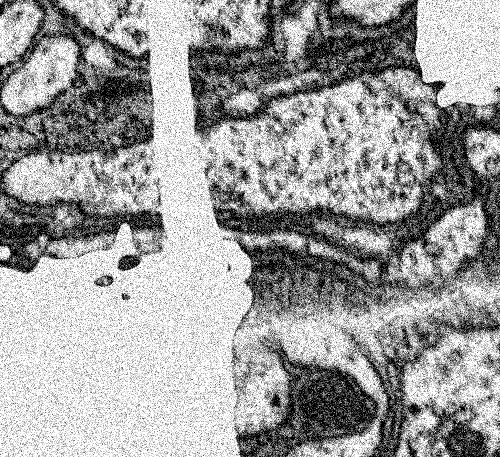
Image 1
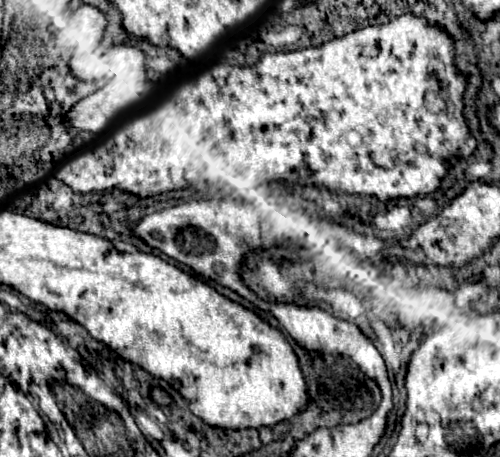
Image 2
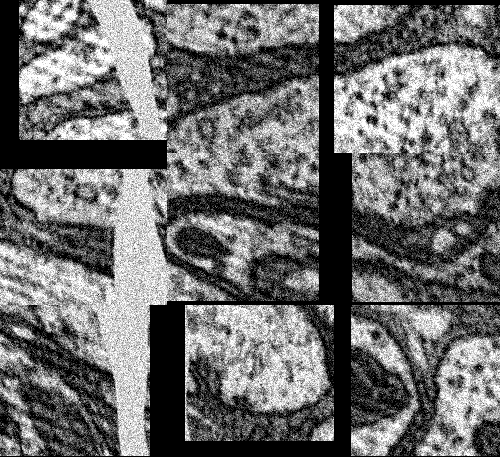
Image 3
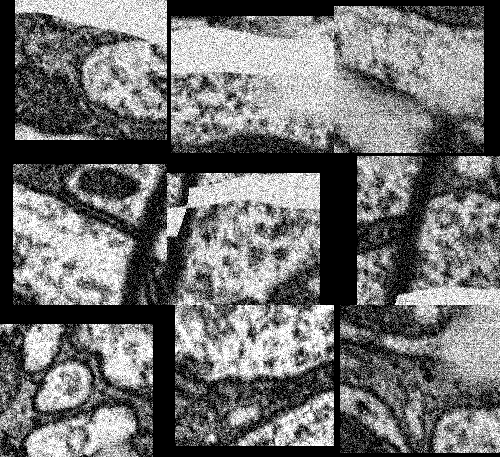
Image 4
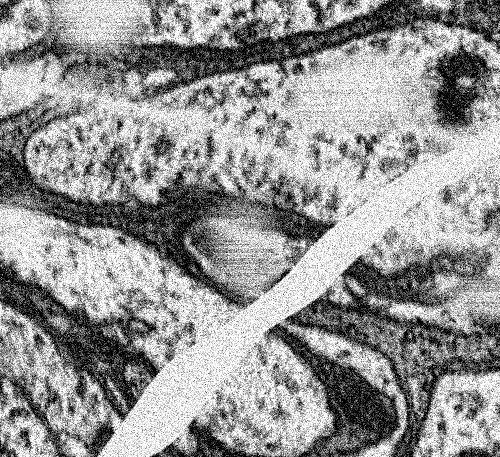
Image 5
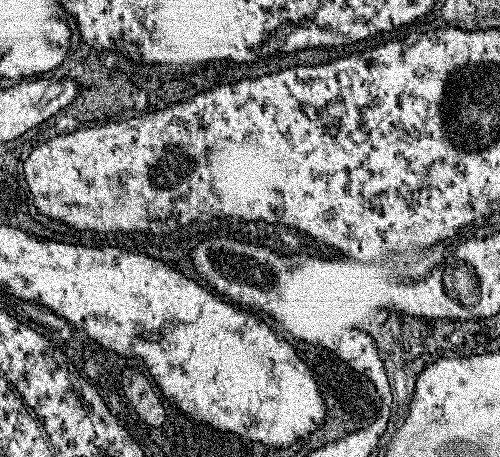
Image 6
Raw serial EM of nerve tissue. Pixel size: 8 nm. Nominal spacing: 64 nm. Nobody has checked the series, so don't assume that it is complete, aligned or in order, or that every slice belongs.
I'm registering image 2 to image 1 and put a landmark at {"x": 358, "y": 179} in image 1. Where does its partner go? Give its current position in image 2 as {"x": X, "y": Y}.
{"x": 353, "y": 143}

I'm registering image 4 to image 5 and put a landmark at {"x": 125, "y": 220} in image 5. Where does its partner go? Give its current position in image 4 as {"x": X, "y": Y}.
{"x": 26, "y": 176}

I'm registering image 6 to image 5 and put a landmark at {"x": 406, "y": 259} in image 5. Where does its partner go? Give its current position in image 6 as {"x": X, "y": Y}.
{"x": 379, "y": 238}

